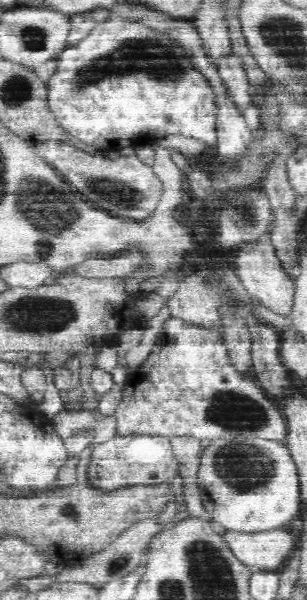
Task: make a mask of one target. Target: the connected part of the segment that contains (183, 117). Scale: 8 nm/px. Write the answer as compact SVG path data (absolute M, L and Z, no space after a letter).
M109 17L91 35L65 49L58 57L57 73L48 85L50 110L57 121L75 138L103 150L129 145L152 144L166 135L181 134L214 144L218 141L215 125L214 94L207 80L193 69L183 50L171 38L155 33L135 21Z

